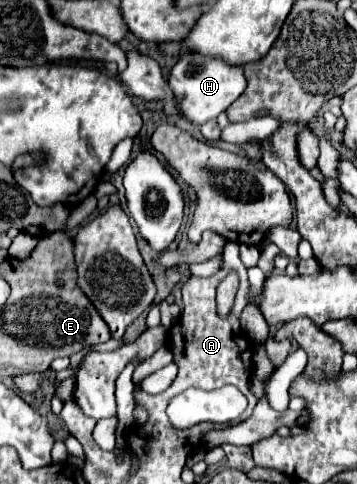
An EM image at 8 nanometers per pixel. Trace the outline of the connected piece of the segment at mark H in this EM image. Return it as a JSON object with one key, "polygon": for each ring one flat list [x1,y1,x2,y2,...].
{"polygon":[[182,52,180,60,176,62,170,74,170,90,174,92,174,100,178,100,178,110,182,118,198,126,226,112,228,106,244,92,244,88,246,88,246,78,242,74,242,68,228,66,222,60,190,52]]}

